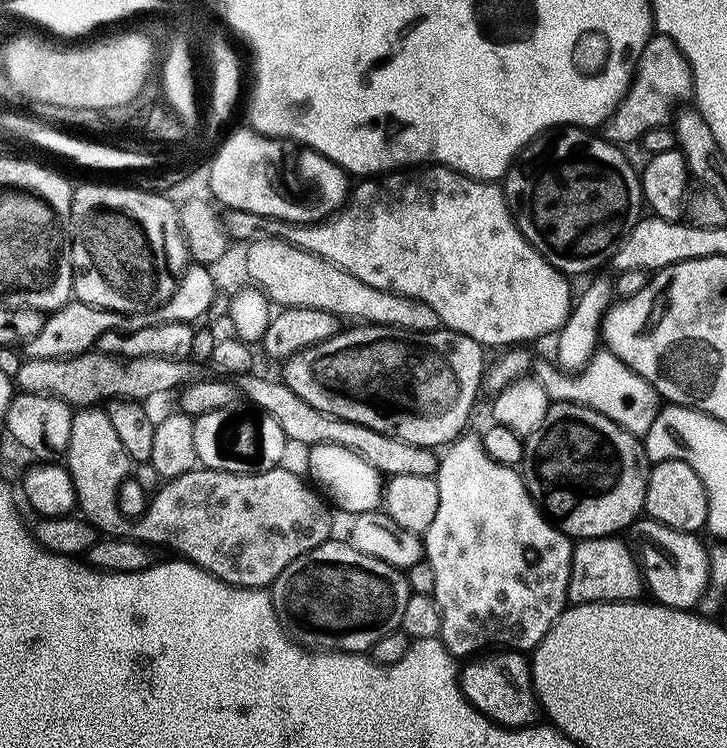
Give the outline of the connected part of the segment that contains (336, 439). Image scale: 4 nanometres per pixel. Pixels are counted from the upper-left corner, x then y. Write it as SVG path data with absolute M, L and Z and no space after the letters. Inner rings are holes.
M244 374L239 377L238 388L245 396L249 405L255 406L259 411L270 414L278 426L282 426L285 437L296 444L311 446L320 443L337 443L348 450L361 455L371 466L391 478L398 474L415 474L418 477L426 478L435 476L440 468L440 456L436 448L423 448L410 442L402 442L397 436L387 436L378 430L370 430L370 426L362 426L358 422L350 422L338 418L334 414L326 414L310 402L298 398L290 386L284 384L283 379L271 380L268 376L252 376Z

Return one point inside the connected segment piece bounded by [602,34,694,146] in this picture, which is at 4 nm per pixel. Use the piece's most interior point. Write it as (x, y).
(662, 79)

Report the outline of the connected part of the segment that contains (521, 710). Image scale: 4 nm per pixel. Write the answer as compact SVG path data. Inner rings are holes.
M496 650L491 654L477 655L465 664L468 665L465 668L463 665L458 672L460 691L486 718L490 718L496 724L501 724L504 728L526 728L537 723L538 701L535 692L532 691L532 670L529 657L523 651Z

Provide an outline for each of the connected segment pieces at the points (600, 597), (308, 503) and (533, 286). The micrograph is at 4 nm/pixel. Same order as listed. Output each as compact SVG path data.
M599 536L579 541L572 550L568 598L572 604L632 602L641 588L642 568L637 557L616 536Z
M80 406L73 411L68 449L62 453L62 460L74 482L79 515L93 524L97 533L104 536L129 535L131 539L150 546L166 546L204 572L238 588L262 590L269 587L290 561L303 556L332 534L323 497L316 490L315 493L296 473L284 468L285 466L245 473L194 467L186 474L163 481L156 494L154 492L151 495L143 514L133 520L129 519L120 513L116 501L118 486L130 474L128 452L114 431L107 411L100 406Z
M432 164L431 166L420 166L415 170L393 170L383 178L364 178L359 181L360 184L351 189L350 195L339 212L328 217L327 220L316 221L314 224L291 224L287 220L274 219L270 216L251 214L250 211L234 211L232 209L227 209L223 216L221 217L221 228L224 230L225 235L228 236L229 239L233 241L236 240L244 240L243 242L250 242L254 240L257 235L263 236L274 236L277 240L284 240L288 244L293 245L295 248L306 250L310 254L314 254L315 256L320 256L324 260L330 261L334 266L338 266L342 270L346 270L350 274L354 274L354 278L358 278L362 282L366 282L370 286L374 286L378 290L386 290L387 292L396 292L399 296L409 296L412 300L421 300L422 302L426 302L426 306L430 306L430 310L434 310L434 314L438 314L438 318L440 319L441 325L443 327L453 331L453 332L461 332L462 334L466 334L470 338L474 338L474 342L478 342L481 346L489 346L488 344L512 344L508 346L520 346L523 340L536 340L539 336L548 336L551 337L553 334L559 333L560 327L566 322L566 318L568 317L568 313L572 311L572 305L574 303L574 292L571 292L568 289L568 283L570 283L569 277L557 270L550 262L546 262L546 258L544 255L539 252L537 248L532 245L528 239L525 238L523 234L520 233L519 228L516 226L516 221L512 218L512 212L508 208L508 201L504 198L504 189L501 187L499 183L490 181L490 180L476 180L473 176L466 176L463 172L455 172L453 168L446 168L443 164Z

